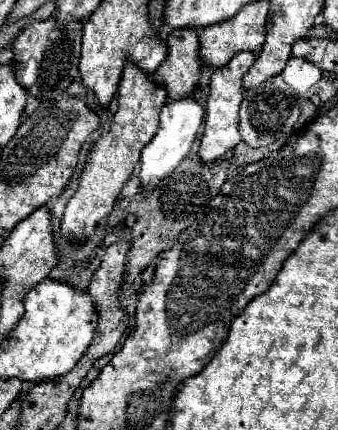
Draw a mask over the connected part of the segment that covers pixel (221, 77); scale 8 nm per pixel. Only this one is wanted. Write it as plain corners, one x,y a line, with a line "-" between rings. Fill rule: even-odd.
239,51
225,67
217,69
211,77
211,93
207,99
207,117
205,117
205,133
201,139
201,151
199,157
203,159
203,163
211,163
213,159
225,155
227,151
231,151
239,141
239,105
243,101
243,75
247,73
247,69
251,67
251,63
255,61
255,53
251,51

